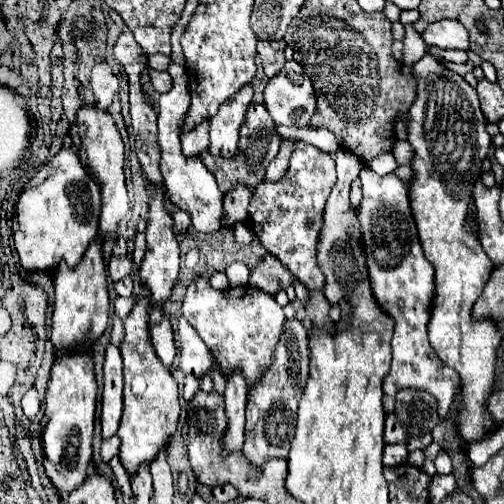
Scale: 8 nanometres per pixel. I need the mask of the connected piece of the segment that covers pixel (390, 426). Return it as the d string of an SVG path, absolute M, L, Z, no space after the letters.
M386 413L384 441L386 441L386 443L406 443L404 425L400 425L400 421L394 417L394 413Z

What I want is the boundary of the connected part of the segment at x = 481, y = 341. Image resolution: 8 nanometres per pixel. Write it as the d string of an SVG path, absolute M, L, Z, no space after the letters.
M424 55L414 65L412 73L418 79L418 97L408 111L410 121L406 125L408 141L416 151L412 161L414 179L410 181L410 199L424 255L436 269L436 301L428 337L444 365L460 373L464 407L456 431L462 443L470 443L482 439L496 427L486 413L486 399L492 391L496 351L502 333L492 321L476 323L472 319L472 305L480 297L494 265L480 241L464 227L472 203L472 189L480 175L482 161L488 155L492 137L486 131L478 95L464 77L448 71L432 55Z

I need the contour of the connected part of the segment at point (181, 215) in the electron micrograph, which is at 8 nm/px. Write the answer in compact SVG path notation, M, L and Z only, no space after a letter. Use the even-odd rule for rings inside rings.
M176 211L176 213L172 213L172 219L174 219L174 227L176 227L176 231L180 231L180 233L184 233L188 227L190 227L190 217L188 217L188 213L184 213L184 211Z

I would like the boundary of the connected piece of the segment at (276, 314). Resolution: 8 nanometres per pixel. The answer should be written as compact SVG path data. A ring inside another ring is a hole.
M196 277L190 281L182 299L182 315L208 345L222 373L228 375L232 371L240 371L248 381L248 387L252 387L272 363L276 341L280 339L282 325L286 321L282 307L272 295L252 285L216 291L206 277Z

